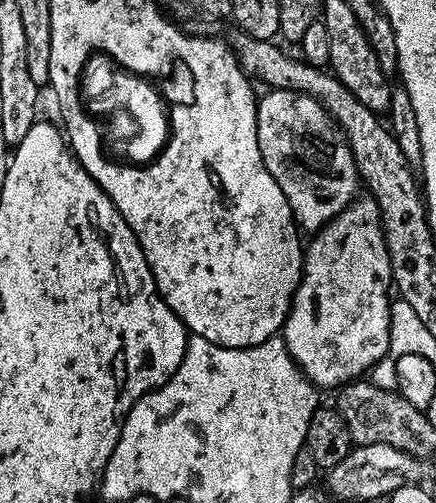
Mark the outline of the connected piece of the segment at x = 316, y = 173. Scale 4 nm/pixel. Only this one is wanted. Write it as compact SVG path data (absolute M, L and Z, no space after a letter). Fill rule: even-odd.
M280 88L267 90L264 93L255 110L257 142L263 165L265 170L269 170L269 174L273 174L277 186L281 186L296 225L303 230L308 228L308 233L314 234L327 225L334 216L341 214L343 208L356 199L360 191L358 188L361 188L361 181L359 171L355 169L351 145L347 143L343 129L332 122L331 116L312 96Z

